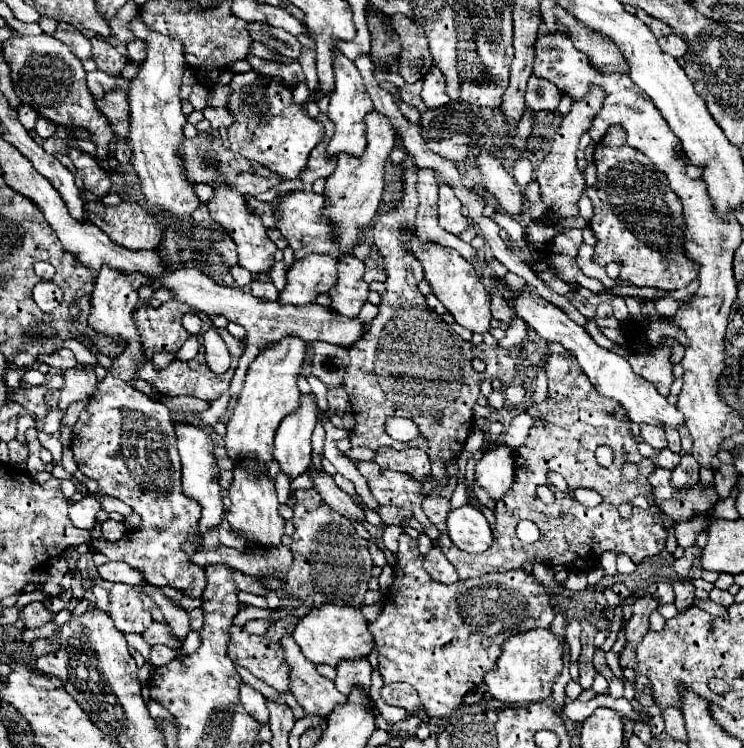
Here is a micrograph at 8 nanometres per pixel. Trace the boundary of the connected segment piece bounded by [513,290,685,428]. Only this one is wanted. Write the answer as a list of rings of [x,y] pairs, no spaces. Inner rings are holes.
[[[521,290],[521,292],[513,292],[513,300],[515,300],[515,308],[517,308],[517,316],[523,318],[531,328],[535,328],[535,332],[547,340],[547,342],[557,342],[561,346],[565,346],[569,352],[575,354],[575,358],[579,360],[579,366],[583,368],[583,372],[587,374],[589,382],[593,384],[593,388],[607,396],[607,398],[613,398],[617,402],[621,402],[627,412],[629,412],[629,418],[631,422],[637,422],[637,424],[657,424],[657,426],[671,426],[671,428],[677,428],[679,424],[685,422],[685,418],[681,416],[681,412],[671,406],[667,402],[665,396],[661,396],[657,392],[657,388],[653,388],[651,382],[647,382],[645,378],[637,376],[633,370],[631,370],[631,364],[607,350],[607,348],[601,348],[585,328],[577,326],[563,310],[559,310],[557,306],[553,306],[551,302],[547,302],[545,298],[541,298],[539,294],[531,294],[527,290]]]

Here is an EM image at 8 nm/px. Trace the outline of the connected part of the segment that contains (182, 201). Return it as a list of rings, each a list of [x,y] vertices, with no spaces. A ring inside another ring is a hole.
[[[139,16],[129,24],[133,34],[147,42],[147,58],[141,64],[141,72],[135,76],[129,90],[131,106],[131,130],[129,144],[133,150],[133,170],[137,172],[141,192],[153,208],[169,212],[179,222],[189,222],[191,214],[199,208],[199,196],[193,192],[193,184],[185,176],[185,166],[179,154],[179,146],[185,140],[183,126],[187,116],[183,114],[179,100],[179,86],[183,76],[183,48],[179,40],[149,32],[141,24]]]

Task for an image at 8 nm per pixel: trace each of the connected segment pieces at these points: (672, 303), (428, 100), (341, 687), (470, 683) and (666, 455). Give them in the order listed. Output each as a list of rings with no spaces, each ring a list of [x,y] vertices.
[[[687,296],[684,299],[676,300],[671,297],[663,297],[655,301],[657,311],[661,316],[665,316],[667,318],[670,318],[671,316],[674,316],[677,312],[679,306],[684,304],[685,302],[690,302],[692,298],[691,296]]]
[[[431,66],[431,70],[425,74],[421,98],[427,104],[427,108],[437,108],[449,102],[449,96],[445,92],[445,76],[437,66]]]
[[[361,656],[357,660],[341,660],[337,666],[337,678],[335,686],[345,696],[351,692],[353,686],[363,686],[369,692],[371,686],[371,664],[367,656]]]
[[[401,534],[395,580],[385,594],[381,616],[369,624],[369,632],[375,636],[379,650],[379,670],[385,684],[407,682],[411,684],[429,712],[429,716],[449,716],[463,704],[463,696],[483,682],[485,672],[489,672],[501,654],[501,644],[513,636],[523,634],[533,628],[549,628],[553,622],[551,592],[523,568],[509,572],[495,572],[489,576],[473,580],[457,580],[455,584],[435,582],[423,568],[423,556],[417,550],[417,540]]]
[[[669,448],[659,450],[657,464],[659,464],[659,468],[669,468],[669,470],[675,468],[675,466],[677,466],[677,452],[671,452]]]

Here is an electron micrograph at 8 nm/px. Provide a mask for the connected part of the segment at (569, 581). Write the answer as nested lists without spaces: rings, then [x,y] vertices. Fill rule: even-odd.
[[[569,572],[569,576],[561,586],[572,591],[582,590],[587,586],[587,576],[584,572]]]

